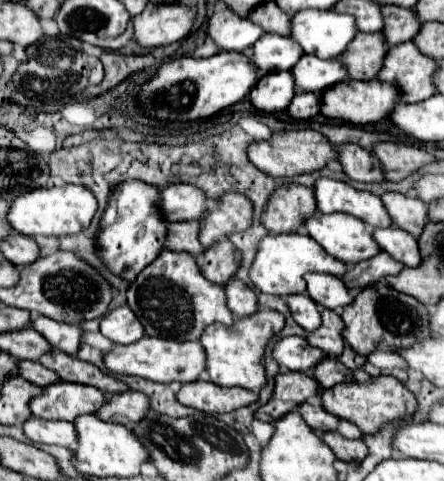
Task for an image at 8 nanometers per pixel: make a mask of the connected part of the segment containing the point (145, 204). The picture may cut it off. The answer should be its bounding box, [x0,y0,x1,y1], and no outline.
[98,180,168,282]

